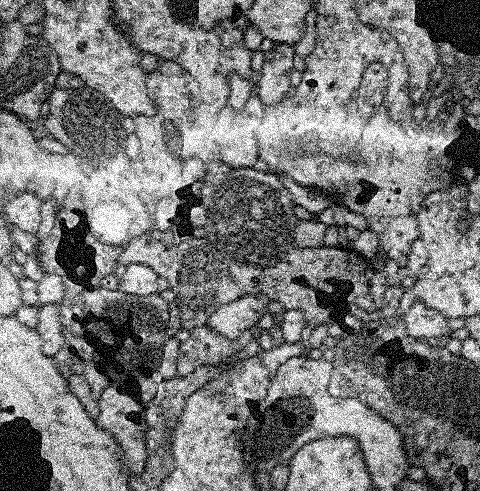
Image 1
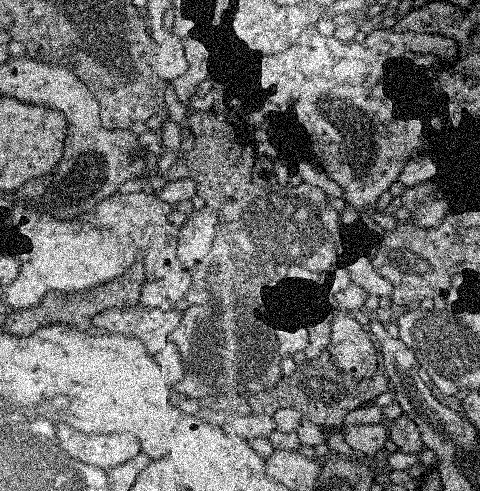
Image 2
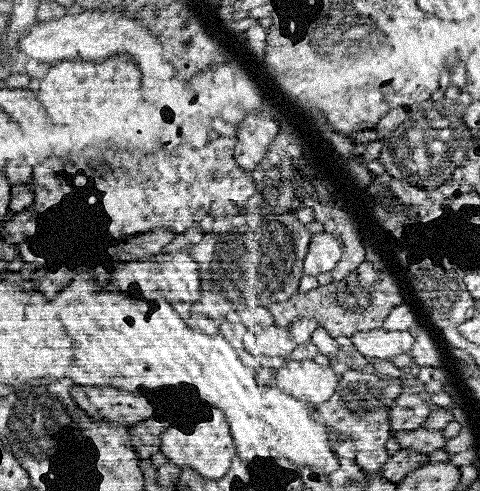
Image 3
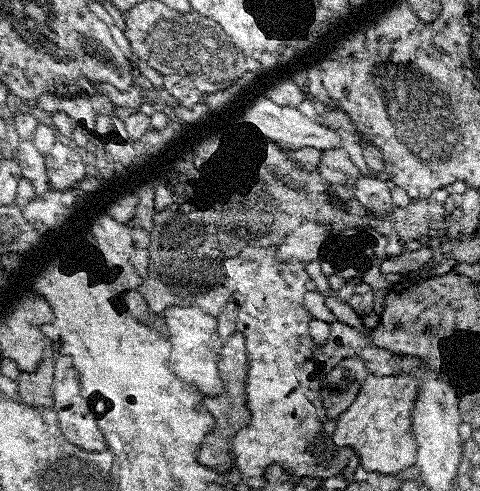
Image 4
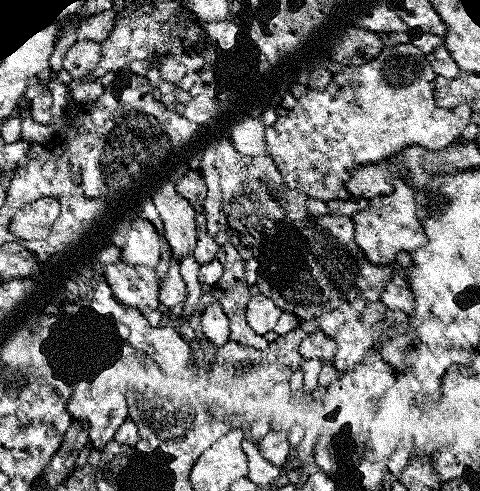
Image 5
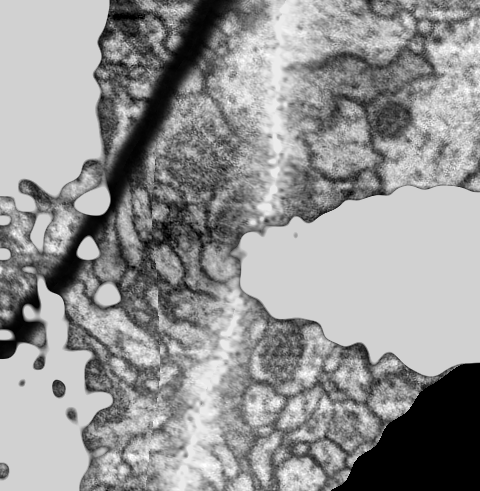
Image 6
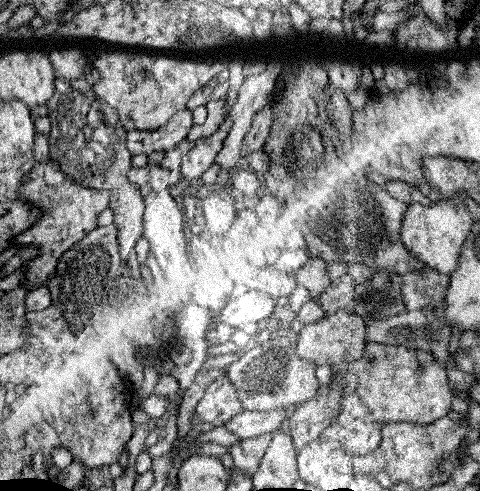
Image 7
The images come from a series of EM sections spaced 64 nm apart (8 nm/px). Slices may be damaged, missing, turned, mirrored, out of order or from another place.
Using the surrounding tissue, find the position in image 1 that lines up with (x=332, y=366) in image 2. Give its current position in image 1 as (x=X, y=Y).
(x=102, y=240)

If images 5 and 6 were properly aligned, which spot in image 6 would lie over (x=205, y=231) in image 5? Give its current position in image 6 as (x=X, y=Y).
(x=143, y=209)

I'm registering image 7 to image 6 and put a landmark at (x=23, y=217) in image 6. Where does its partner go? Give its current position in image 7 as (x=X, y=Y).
(x=117, y=65)

